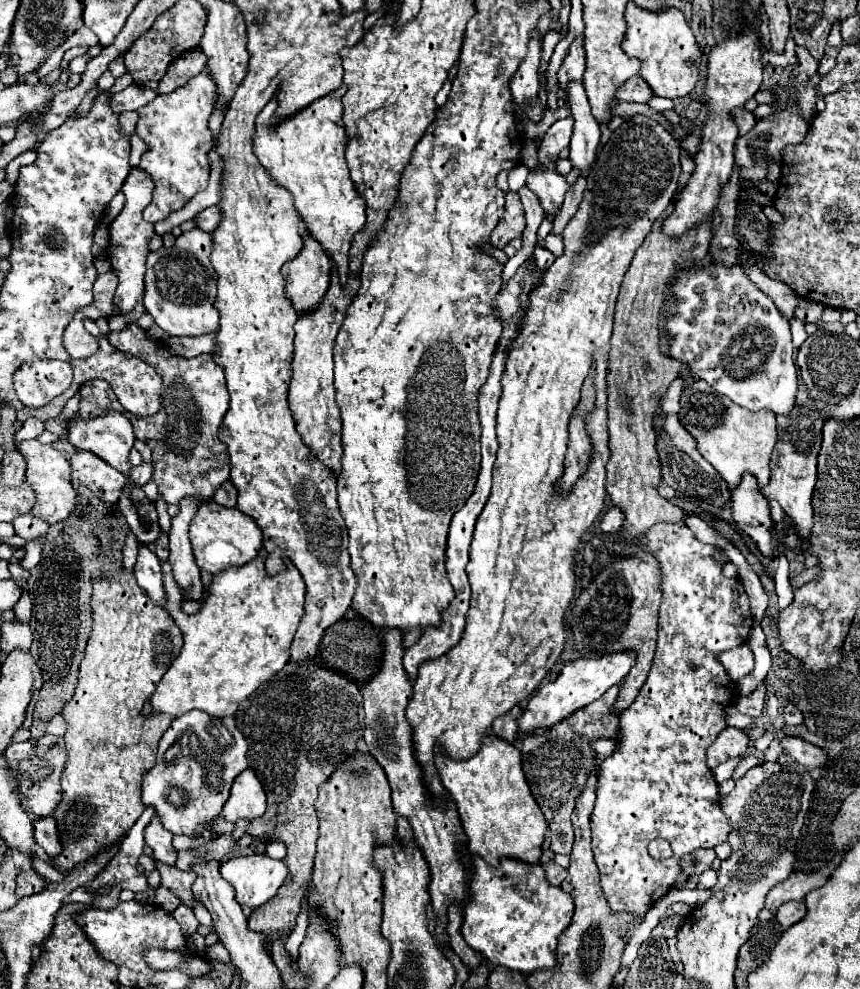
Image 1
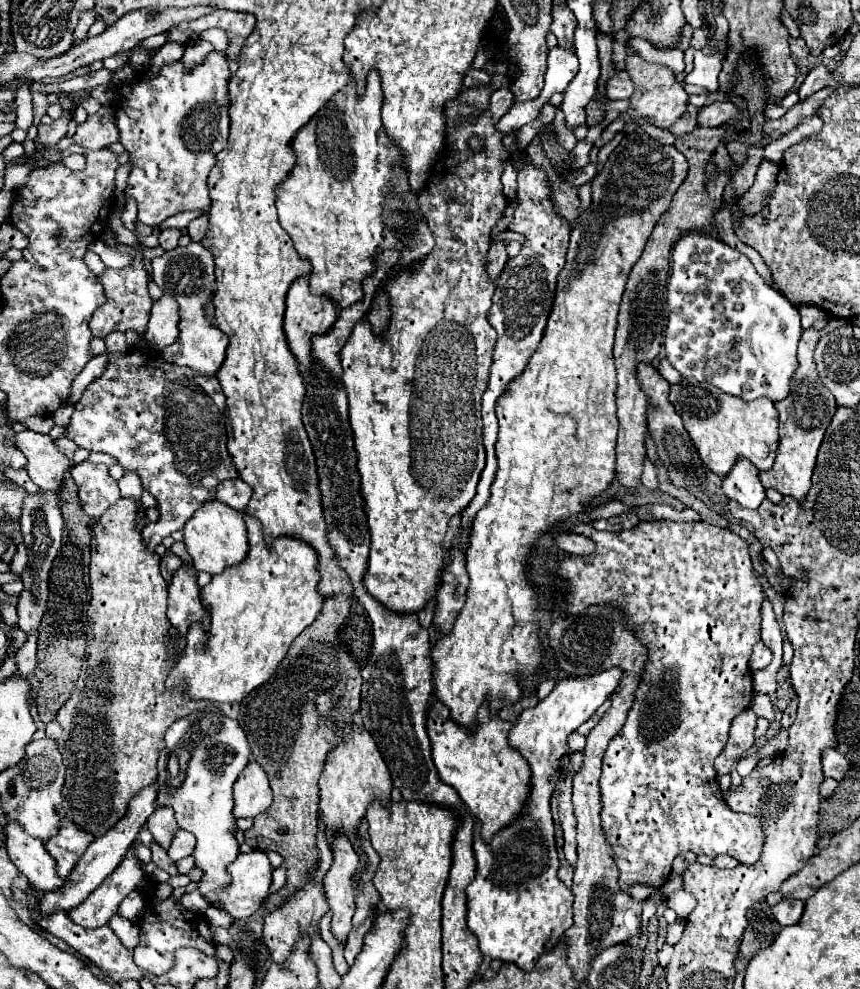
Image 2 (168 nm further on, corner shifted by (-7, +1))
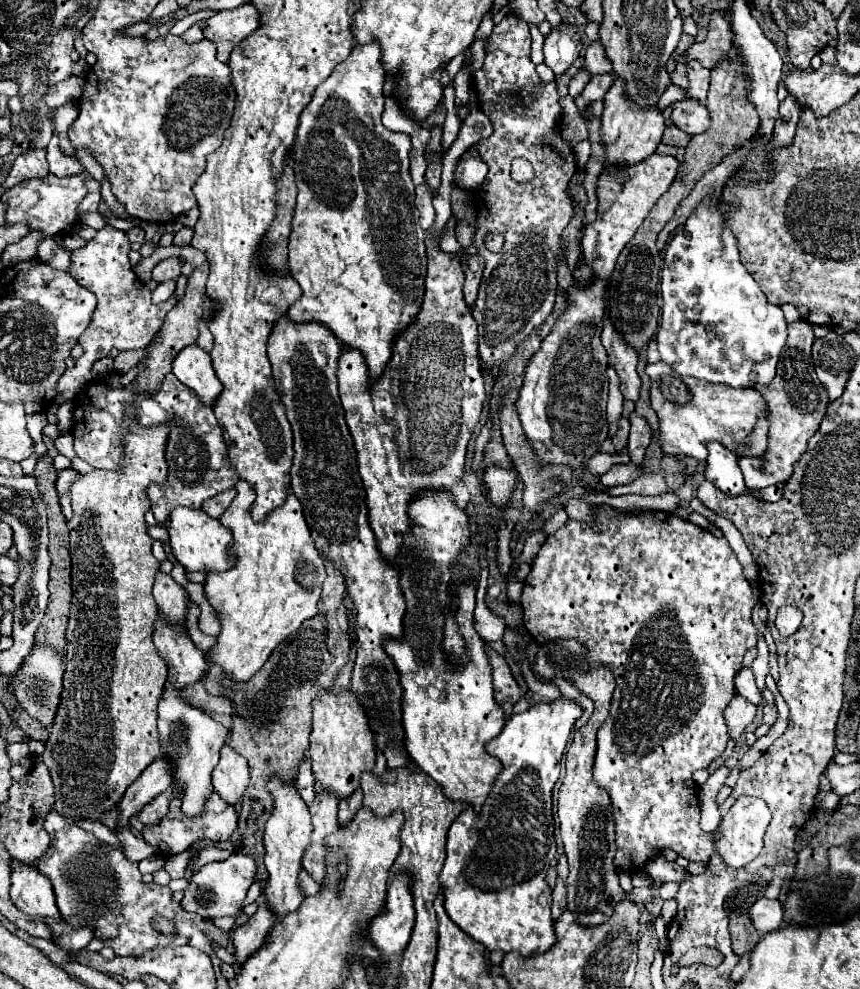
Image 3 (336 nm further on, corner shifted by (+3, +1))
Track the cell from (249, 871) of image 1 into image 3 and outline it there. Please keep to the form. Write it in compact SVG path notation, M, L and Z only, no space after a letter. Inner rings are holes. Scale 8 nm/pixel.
M233 852L223 862L211 862L205 864L199 872L191 876L191 884L185 890L185 896L181 900L181 906L187 908L187 912L195 912L203 918L217 918L217 916L235 916L247 896L249 886L253 884L257 874L257 864L251 856Z

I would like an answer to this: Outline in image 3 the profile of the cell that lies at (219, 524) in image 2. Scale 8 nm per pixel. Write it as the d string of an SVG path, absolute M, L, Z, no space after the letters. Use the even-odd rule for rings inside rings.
M177 506L171 516L169 516L169 538L171 538L171 548L175 558L185 566L187 572L213 572L213 570L225 570L229 568L231 556L229 556L229 546L231 546L231 530L227 530L217 518L211 518L203 510L187 508L187 506Z

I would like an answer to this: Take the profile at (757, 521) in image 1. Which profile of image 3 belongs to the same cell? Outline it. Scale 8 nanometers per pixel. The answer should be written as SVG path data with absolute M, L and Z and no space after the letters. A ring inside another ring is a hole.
M709 444L709 458L705 464L705 478L715 484L725 496L739 496L747 492L743 474L739 470L739 458L721 444Z

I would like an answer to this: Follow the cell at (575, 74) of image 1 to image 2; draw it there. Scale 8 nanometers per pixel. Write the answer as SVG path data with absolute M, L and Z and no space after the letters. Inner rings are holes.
M557 4L553 8L553 24L551 32L557 36L561 48L573 48L573 32L575 32L575 16L567 8L567 4Z

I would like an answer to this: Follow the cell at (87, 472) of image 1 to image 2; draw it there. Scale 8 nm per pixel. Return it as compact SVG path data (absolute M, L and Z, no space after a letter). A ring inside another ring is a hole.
M89 460L71 468L71 476L79 488L83 512L99 518L111 504L121 498L117 480L107 474L107 466L91 464Z

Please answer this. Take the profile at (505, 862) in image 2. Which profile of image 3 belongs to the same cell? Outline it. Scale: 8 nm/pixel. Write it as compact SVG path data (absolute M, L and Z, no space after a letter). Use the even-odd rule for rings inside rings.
M561 696L559 700L553 700L553 702L535 702L529 710L521 712L521 714L515 714L511 716L511 720L505 724L505 728L501 730L501 734L497 738L493 738L491 742L487 742L487 752L491 756L497 756L501 762L503 762L503 772L499 774L499 778L495 780L495 786L483 806L483 810L477 814L473 812L473 808L465 808L459 816L459 820L455 820L455 824L451 824L451 832L447 836L447 860L445 860L445 866L439 874L439 880L441 880L441 886L445 888L445 910L449 914L449 918L465 932L469 934L471 938L475 938L477 942L481 942L489 952L493 950L501 950L501 952L519 952L521 956L531 956L531 954L541 954L545 952L553 942L555 942L555 928L553 928L553 918L551 918L551 888L547 886L545 882L545 874L547 874L547 868L551 864L551 860L555 858L555 838L553 838L553 816L551 816L551 790L559 778L559 760L561 760L561 754L567 746L567 740L569 740L569 734L573 730L573 724L577 718L581 718L583 714L583 706L577 702L577 700L571 700L571 698L565 698Z

